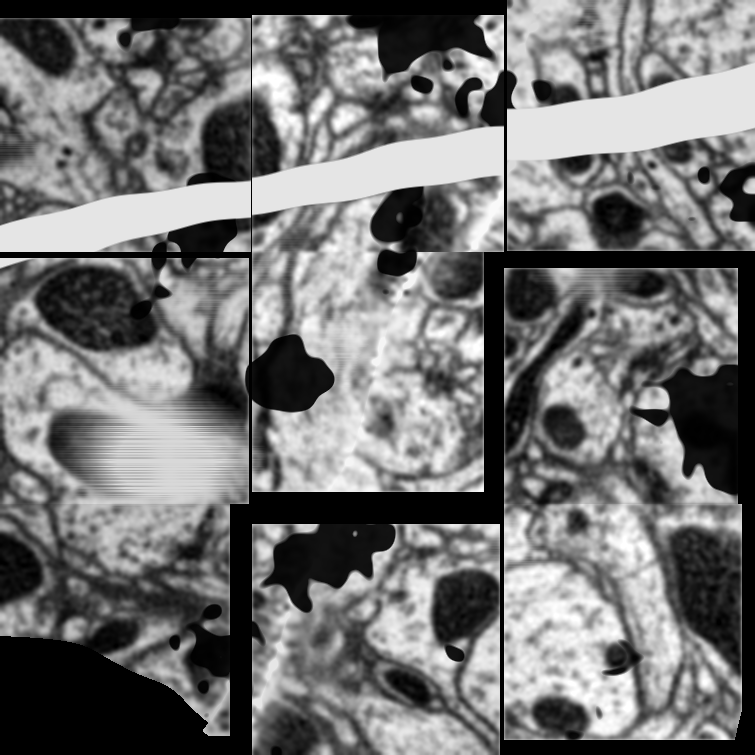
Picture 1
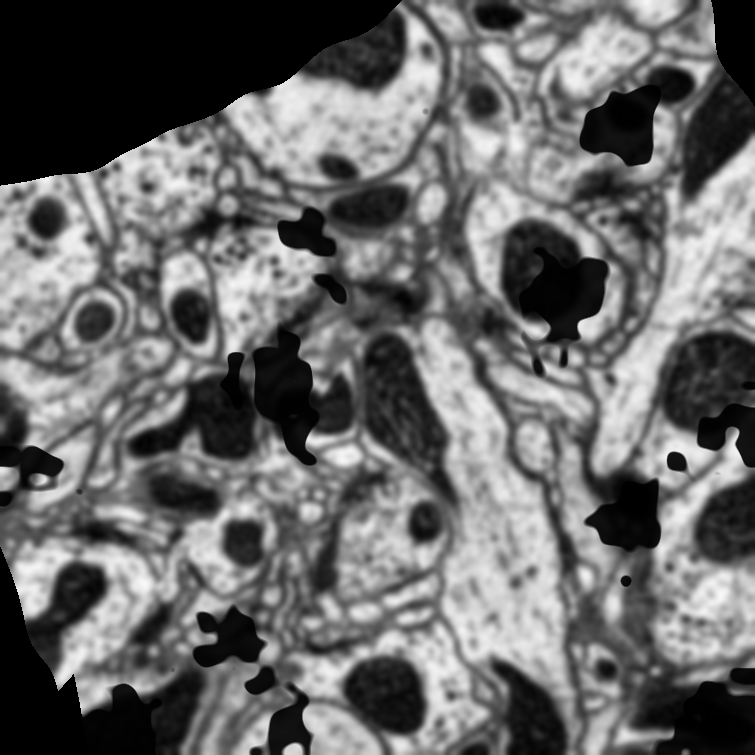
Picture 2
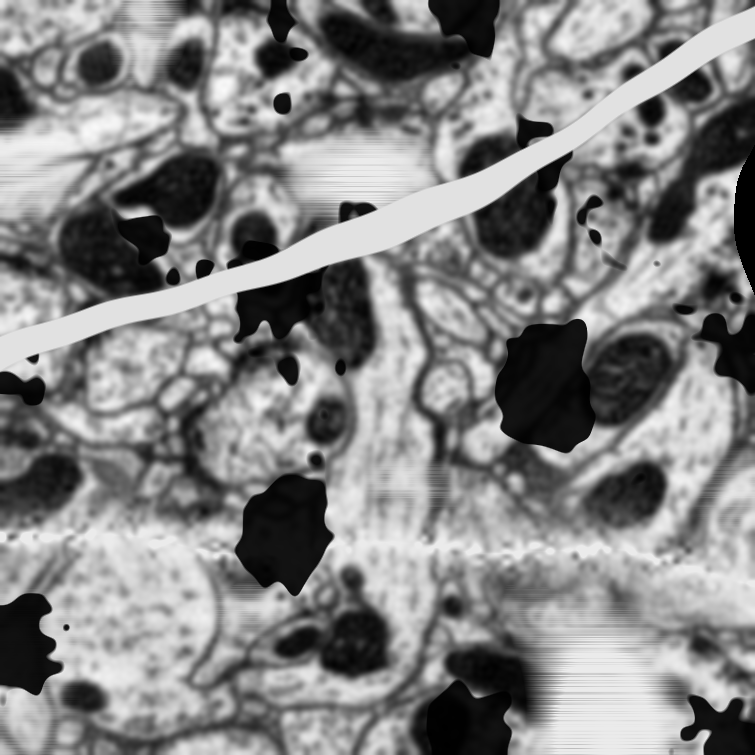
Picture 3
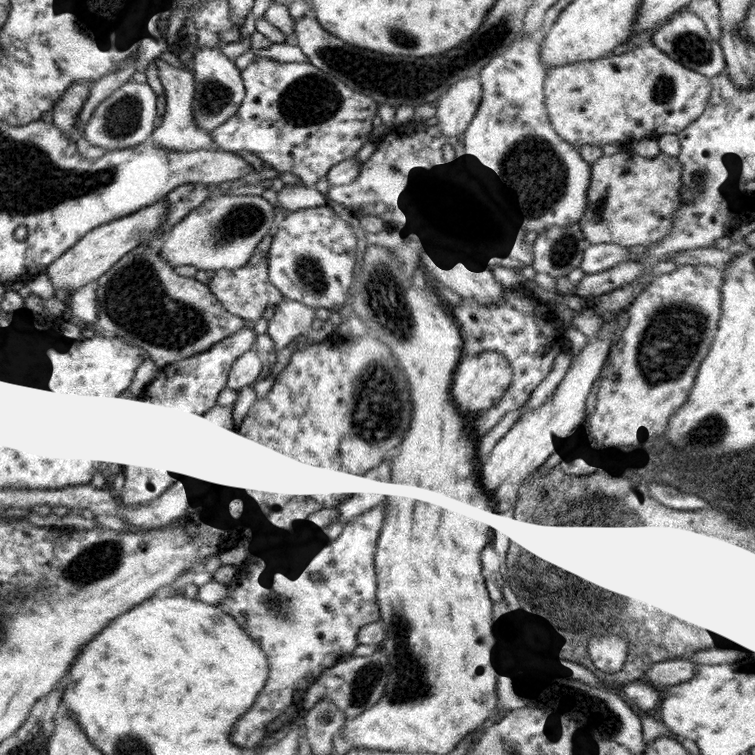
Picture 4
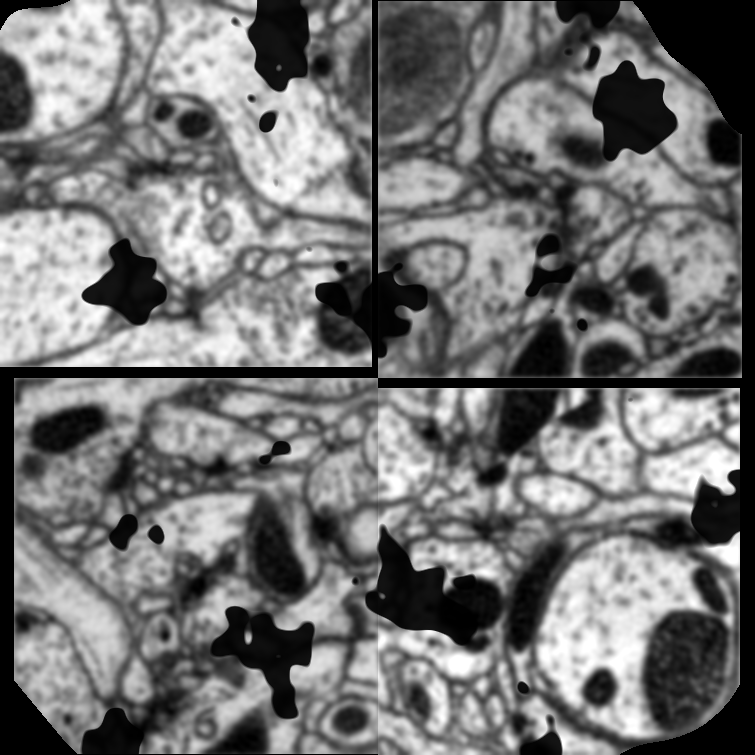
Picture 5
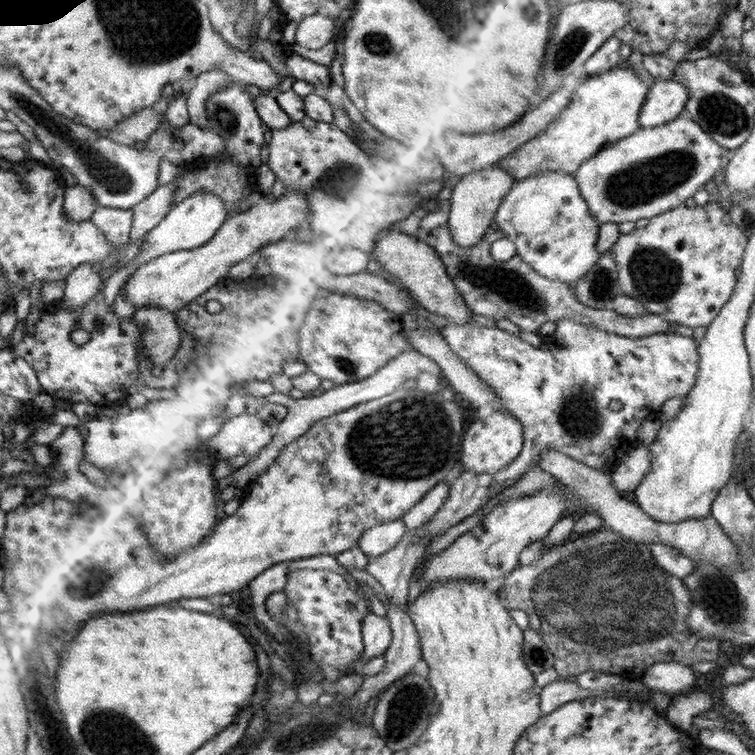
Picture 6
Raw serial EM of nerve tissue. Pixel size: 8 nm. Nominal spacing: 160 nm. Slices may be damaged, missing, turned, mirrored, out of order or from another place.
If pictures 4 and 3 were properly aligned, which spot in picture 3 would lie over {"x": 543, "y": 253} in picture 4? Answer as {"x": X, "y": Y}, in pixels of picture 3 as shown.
{"x": 512, "y": 285}

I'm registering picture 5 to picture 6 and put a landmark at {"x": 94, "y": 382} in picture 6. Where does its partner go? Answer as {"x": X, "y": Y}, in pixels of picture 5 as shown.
{"x": 221, "y": 579}

